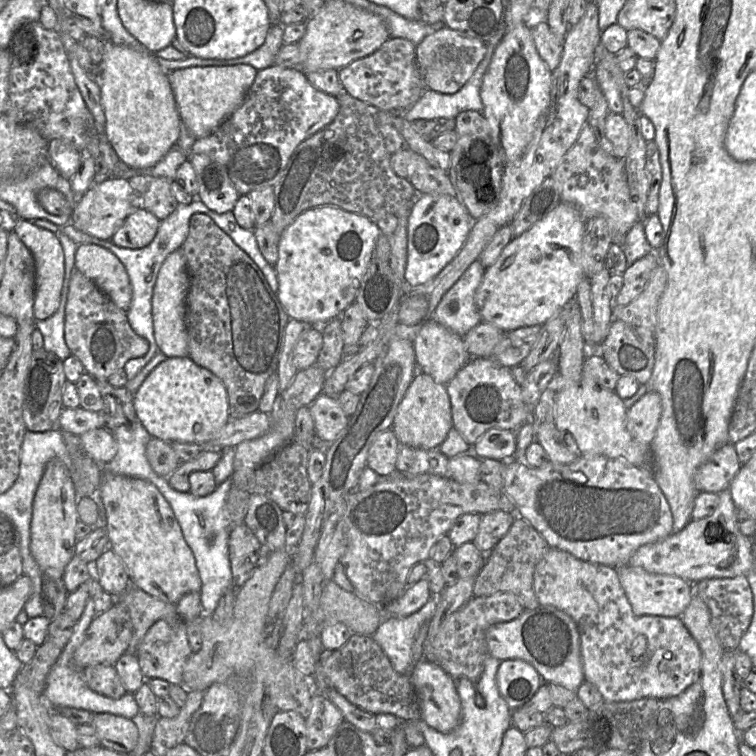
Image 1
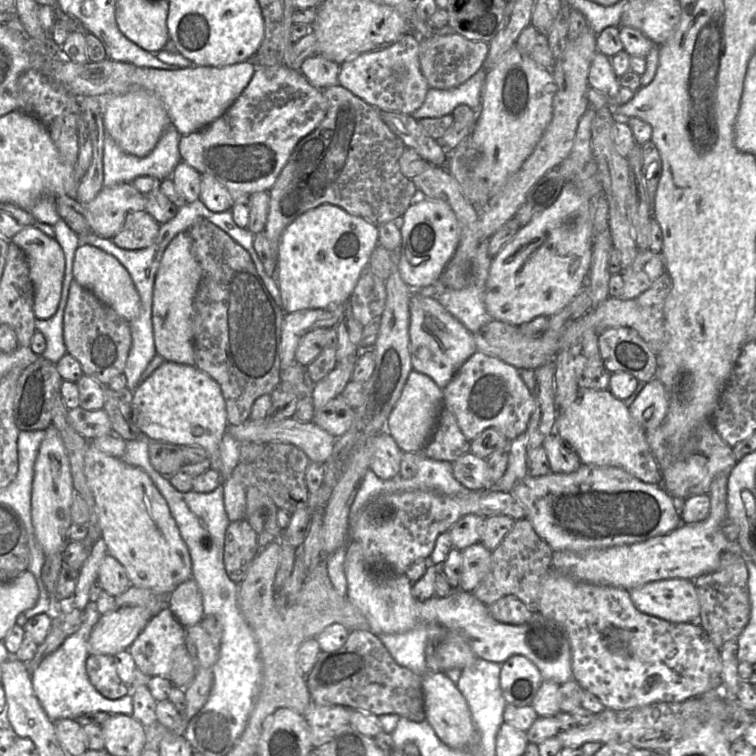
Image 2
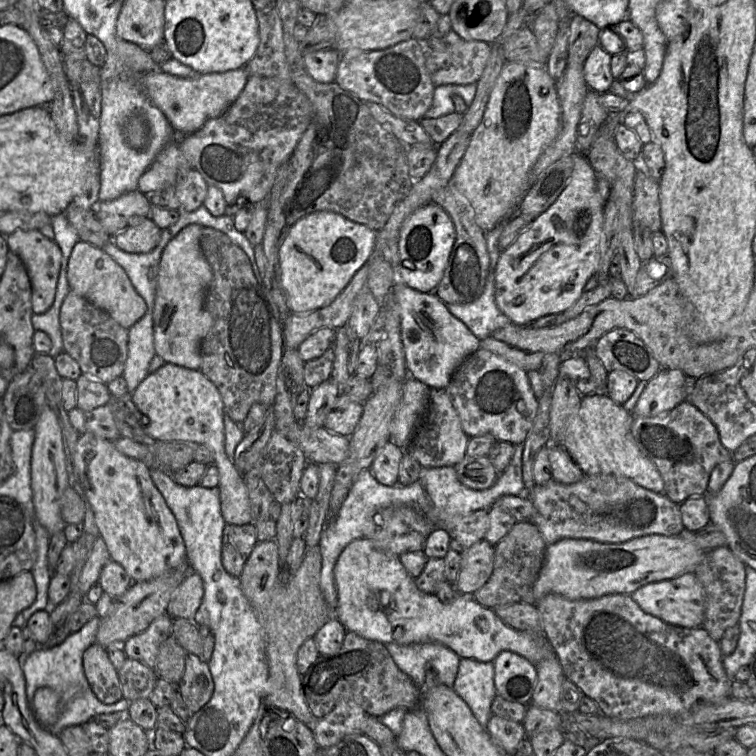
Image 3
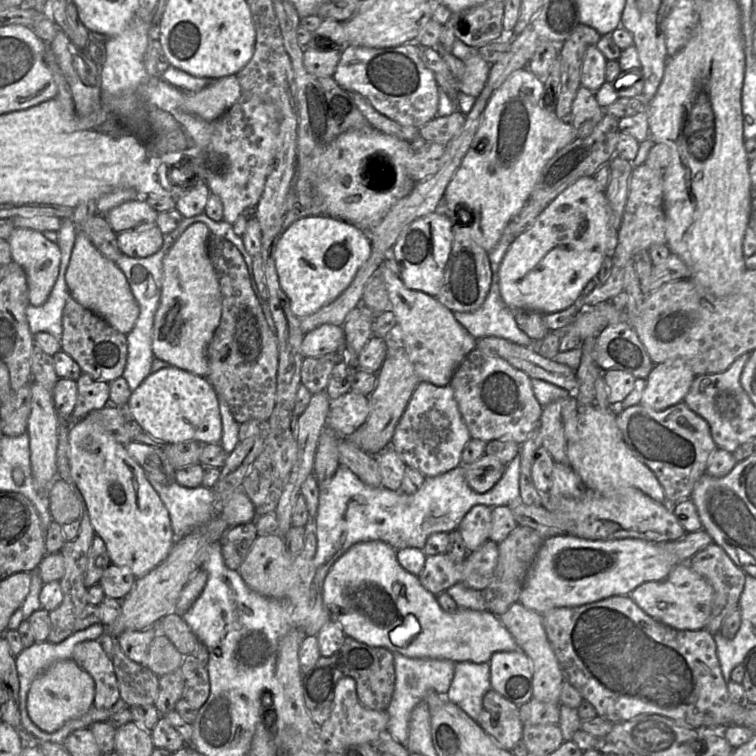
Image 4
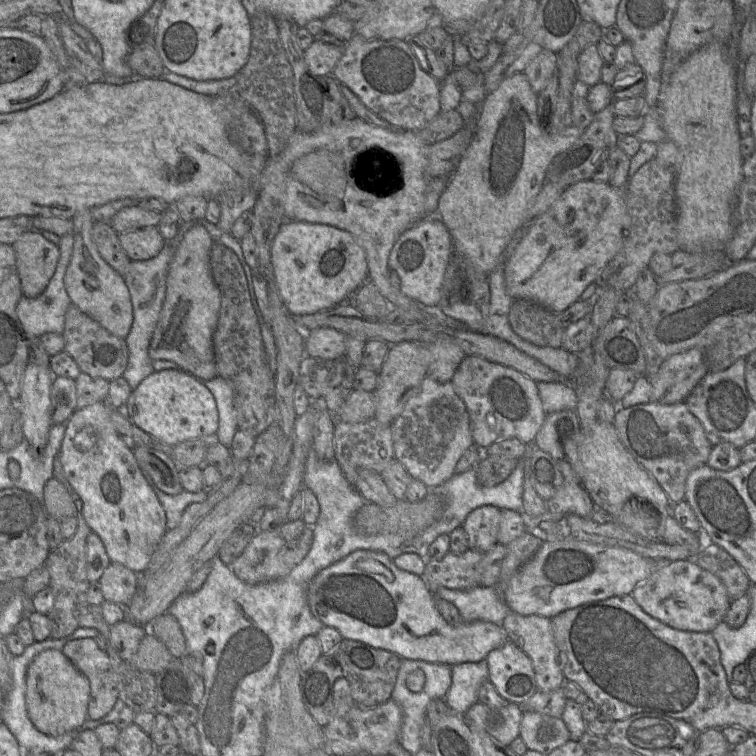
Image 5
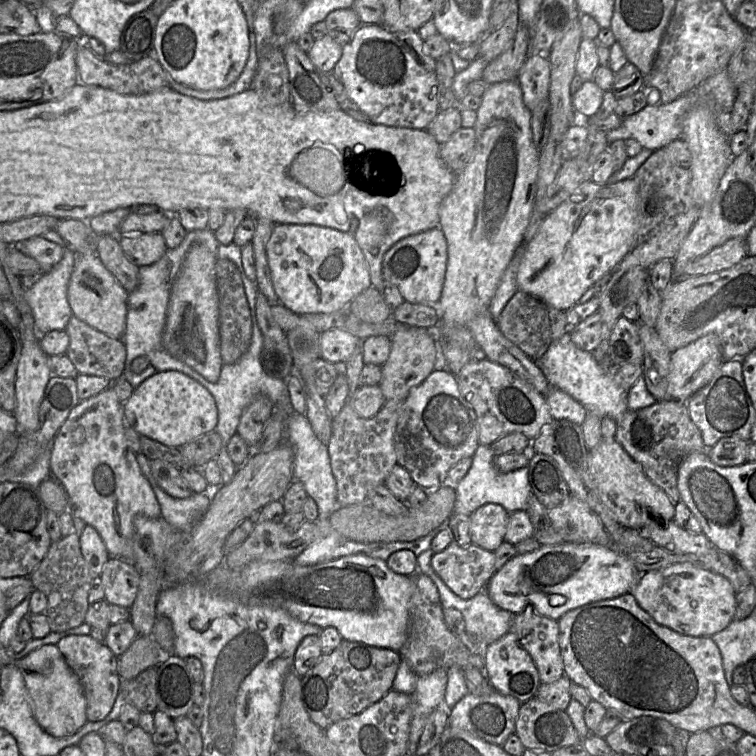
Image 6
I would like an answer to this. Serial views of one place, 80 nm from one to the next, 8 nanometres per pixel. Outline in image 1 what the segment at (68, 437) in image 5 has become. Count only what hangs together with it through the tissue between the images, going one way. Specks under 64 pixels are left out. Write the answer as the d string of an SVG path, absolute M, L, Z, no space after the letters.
M105 473L98 488L106 511L109 547L123 561L131 585L176 604L185 594L201 591L195 557L168 501L147 480Z

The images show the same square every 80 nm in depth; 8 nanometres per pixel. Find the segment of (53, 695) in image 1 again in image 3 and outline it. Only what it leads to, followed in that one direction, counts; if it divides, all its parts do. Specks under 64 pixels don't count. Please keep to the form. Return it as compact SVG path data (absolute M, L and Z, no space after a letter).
M97 615L88 621L79 631L70 633L60 645L52 648L45 648L40 645L32 653L22 658L22 670L26 682L26 699L32 712L33 697L38 688L52 688L64 700L64 708L58 719L53 725L46 727L54 735L58 736L68 726L83 725L97 715L127 712L129 709L130 702L125 698L114 704L100 702L85 676L82 665L83 653L89 646L96 643L96 635L100 623L101 618Z

